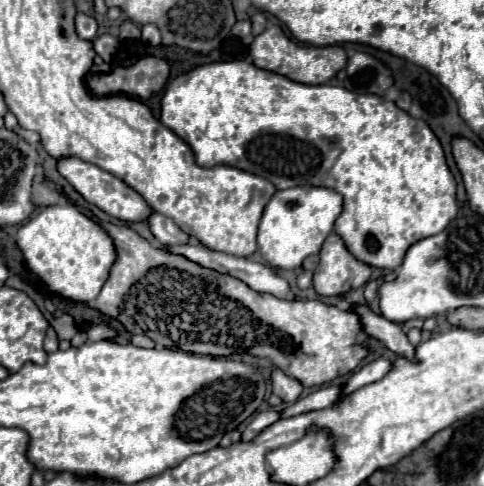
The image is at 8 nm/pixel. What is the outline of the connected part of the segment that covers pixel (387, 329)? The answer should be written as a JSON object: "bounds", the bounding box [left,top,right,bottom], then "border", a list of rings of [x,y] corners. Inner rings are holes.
{"bounds":[352,306,414,358],"border":[[[352,306],[352,310],[360,314],[364,336],[374,336],[374,338],[382,340],[392,352],[396,352],[400,356],[406,356],[406,358],[414,356],[414,346],[408,342],[400,324],[394,324],[394,322],[374,314],[366,306]]]}

